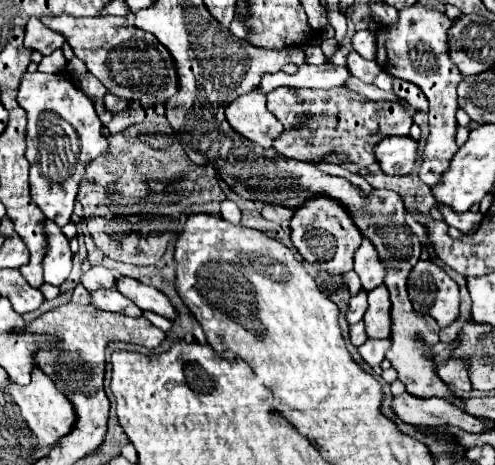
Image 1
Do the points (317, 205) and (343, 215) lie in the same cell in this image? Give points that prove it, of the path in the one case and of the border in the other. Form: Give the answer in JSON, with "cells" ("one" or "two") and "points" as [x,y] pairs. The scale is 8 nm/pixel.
{"cells":"one","points":[[318,204]]}

